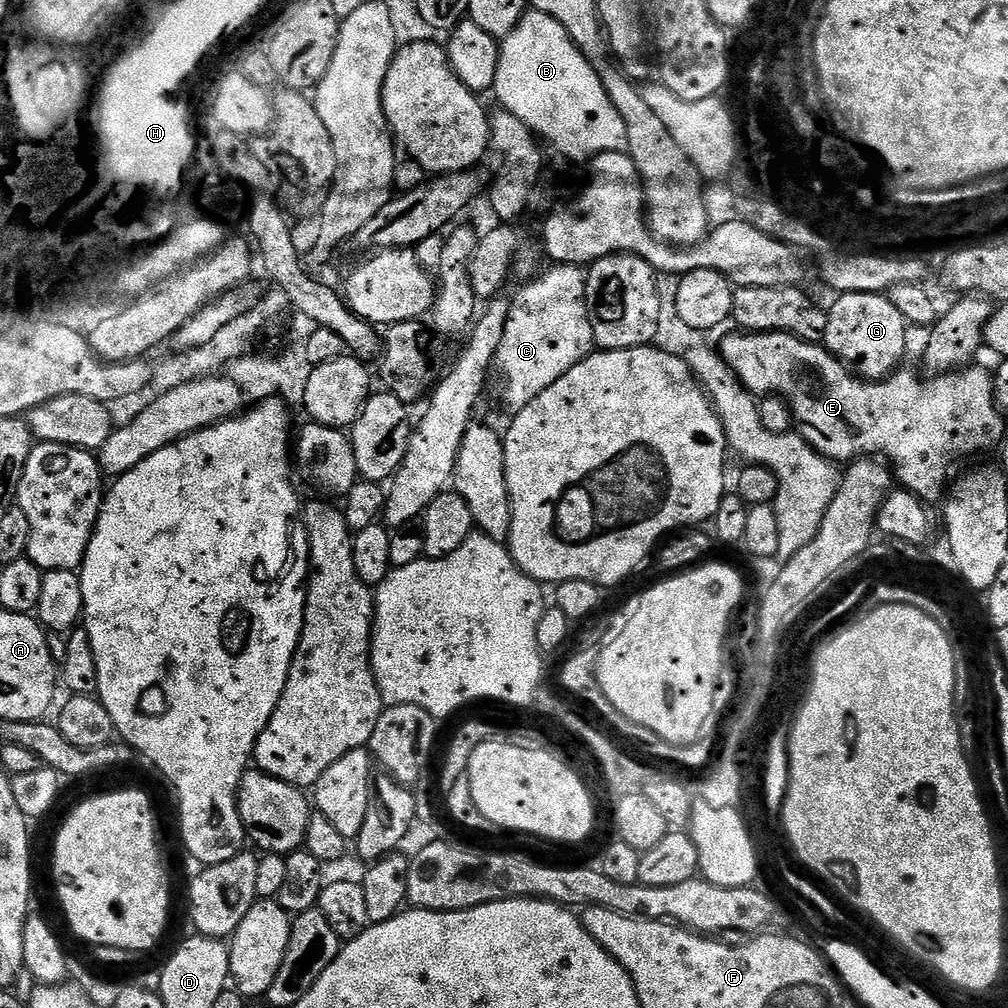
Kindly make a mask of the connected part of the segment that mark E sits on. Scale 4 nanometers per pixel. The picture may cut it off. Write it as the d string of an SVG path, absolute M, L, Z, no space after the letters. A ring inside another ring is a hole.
M743 330L733 331L733 336L725 338L718 344L720 356L734 370L736 379L744 385L744 388L757 398L766 396L779 396L783 398L788 411L791 412L795 427L798 429L799 436L814 449L820 452L827 460L833 462L851 462L857 458L883 458L890 465L899 487L905 492L913 492L918 499L931 502L945 495L948 480L948 468L963 462L967 456L976 456L979 452L988 452L991 448L996 448L1004 440L1004 416L1005 413L996 406L996 395L992 392L993 373L984 368L969 366L961 368L955 372L929 375L929 380L923 380L916 372L904 372L897 370L890 376L885 376L882 380L862 380L851 368L847 368L836 356L833 356L827 348L820 344L807 344L804 340L799 340L797 336L792 336L788 332L746 332Z

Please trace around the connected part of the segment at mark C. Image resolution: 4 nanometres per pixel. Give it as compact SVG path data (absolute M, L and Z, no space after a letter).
M561 264L552 266L549 272L541 274L537 280L532 280L516 297L511 297L506 318L506 334L502 334L502 346L496 351L495 367L500 368L500 376L504 379L504 404L509 408L509 413L515 414L534 398L546 386L558 382L562 374L574 370L578 362L592 355L596 348L596 339L590 326L588 317L588 299L584 281L586 272L583 267L574 264Z

